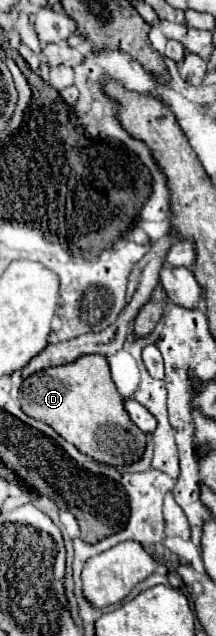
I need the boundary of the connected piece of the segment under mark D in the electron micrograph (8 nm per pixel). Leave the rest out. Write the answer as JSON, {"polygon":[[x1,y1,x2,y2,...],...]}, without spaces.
{"polygon":[[81,356,67,366,55,366,27,376,21,384,21,408,27,416,47,422,79,452,109,466,129,466,143,458,147,436,123,410,123,398,111,380,105,356]]}

